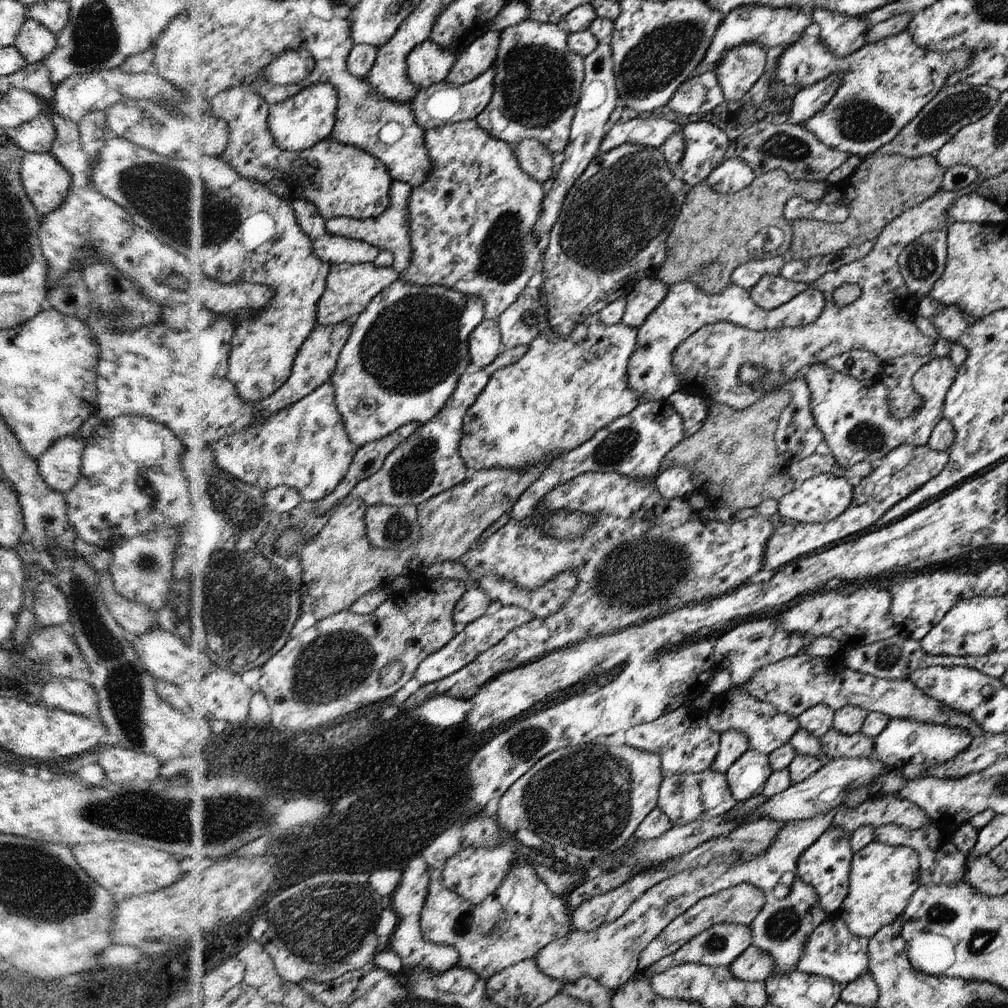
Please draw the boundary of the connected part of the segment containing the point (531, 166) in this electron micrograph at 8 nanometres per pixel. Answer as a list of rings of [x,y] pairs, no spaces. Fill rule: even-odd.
[[[524,139],[514,146],[519,164],[523,171],[527,172],[532,178],[543,183],[552,176],[554,168],[554,156],[546,145],[543,145],[536,139]]]

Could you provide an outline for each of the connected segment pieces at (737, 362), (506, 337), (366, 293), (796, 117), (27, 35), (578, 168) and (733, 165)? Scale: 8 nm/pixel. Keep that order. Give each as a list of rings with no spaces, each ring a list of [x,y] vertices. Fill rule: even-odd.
[[[931,199],[904,211],[874,238],[875,245],[870,254],[824,273],[811,283],[791,281],[782,275],[762,276],[749,290],[760,308],[772,310],[806,289],[816,289],[822,292],[827,302],[822,314],[808,326],[777,330],[753,331],[726,321],[699,328],[674,352],[675,373],[682,384],[680,390],[702,397],[707,403],[725,404],[741,411],[765,395],[775,393],[775,389],[785,381],[791,381],[804,368],[825,363],[833,356],[860,349],[875,353],[883,362],[888,362],[908,353],[931,355],[936,352],[935,335],[923,334],[915,320],[918,298],[898,273],[898,256],[925,232],[948,230],[951,208],[952,204],[936,204]],[[844,283],[860,285],[862,294],[854,303],[840,307],[834,303],[834,292]],[[748,365],[764,370],[763,379],[756,381],[755,385],[740,380],[739,372]]]
[[[529,285],[496,320],[502,332],[504,349],[532,343],[535,336],[548,326],[546,309],[541,292]]]
[[[344,263],[331,265],[331,275],[327,282],[327,291],[319,304],[319,325],[330,326],[344,321],[357,319],[368,310],[372,301],[398,282],[402,273],[395,266],[381,267],[371,263]]]
[[[831,75],[815,85],[799,89],[790,107],[788,122],[802,125],[823,110],[839,85],[839,76]]]
[[[26,19],[18,31],[14,46],[24,56],[27,64],[43,61],[54,50],[57,36],[41,22]]]
[[[606,40],[599,45],[588,56],[583,57],[584,74],[582,86],[582,95],[580,104],[575,112],[574,122],[571,124],[571,136],[566,150],[564,150],[564,161],[560,166],[558,175],[548,194],[543,200],[542,218],[540,218],[535,228],[535,240],[541,243],[545,242],[552,227],[559,219],[560,210],[566,195],[570,192],[571,186],[580,178],[580,175],[586,170],[586,167],[592,162],[595,156],[598,156],[599,146],[606,134],[604,126],[609,121],[614,107],[620,103],[618,89],[616,88],[616,77],[613,71],[612,47]]]
[[[741,158],[726,160],[705,180],[712,189],[721,193],[735,193],[746,188],[757,177],[752,167]]]

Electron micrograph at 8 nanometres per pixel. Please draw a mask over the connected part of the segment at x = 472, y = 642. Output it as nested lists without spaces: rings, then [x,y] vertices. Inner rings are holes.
[[[497,606],[487,614],[480,616],[475,622],[468,624],[460,634],[455,634],[455,639],[443,647],[440,651],[424,660],[420,664],[419,671],[416,672],[416,679],[422,686],[430,685],[440,680],[447,679],[449,675],[467,667],[472,660],[479,658],[488,648],[495,647],[508,635],[508,632],[515,631],[516,628],[524,624],[531,623],[536,617],[527,609],[516,608],[516,606]]]

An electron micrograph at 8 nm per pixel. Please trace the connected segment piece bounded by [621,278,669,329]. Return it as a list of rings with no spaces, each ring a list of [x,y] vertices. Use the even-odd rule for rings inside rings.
[[[658,278],[640,281],[625,297],[627,305],[621,322],[635,329],[642,327],[648,315],[666,298],[668,289],[669,285]]]

